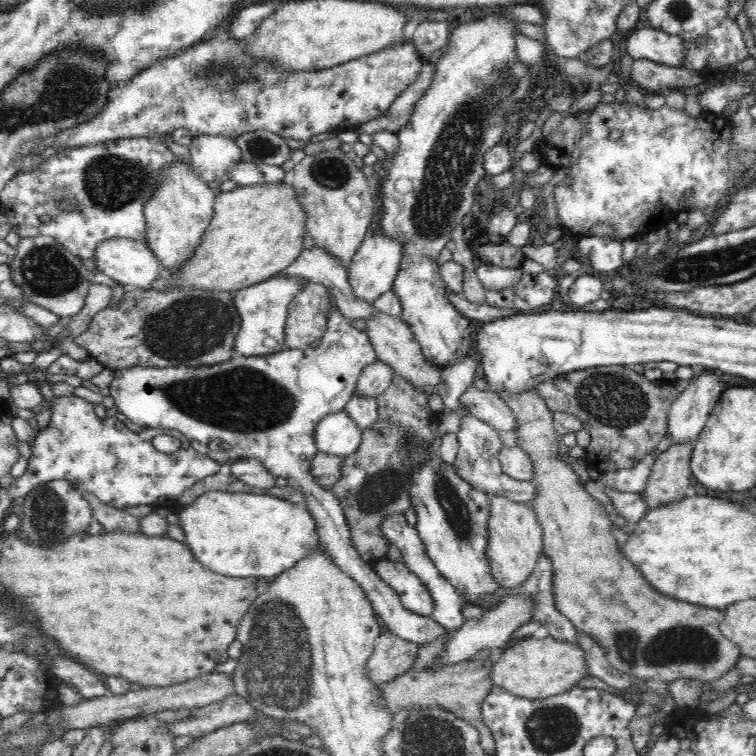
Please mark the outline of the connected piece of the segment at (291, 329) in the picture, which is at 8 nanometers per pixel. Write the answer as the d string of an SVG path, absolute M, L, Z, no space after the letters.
M310 283L288 305L285 349L304 349L324 337L332 296L324 285Z

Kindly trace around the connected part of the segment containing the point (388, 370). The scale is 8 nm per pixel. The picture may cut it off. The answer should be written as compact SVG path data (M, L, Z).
M381 361L374 362L362 370L354 396L377 398L388 390L394 378L392 367Z

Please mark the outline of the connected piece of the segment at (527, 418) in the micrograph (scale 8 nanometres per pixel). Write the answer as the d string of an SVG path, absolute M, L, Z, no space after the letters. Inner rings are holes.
M530 388L522 394L506 398L505 401L518 421L518 428L514 430L518 448L522 448L533 461L534 478L530 481L536 485L538 494L532 502L532 508L543 530L543 552L552 561L556 609L572 622L577 631L590 635L597 642L604 650L606 660L616 670L621 670L631 677L668 683L678 678L687 678L709 683L732 670L741 652L735 642L728 640L721 633L720 620L723 620L725 611L676 602L674 598L662 596L652 590L648 582L644 582L636 566L632 566L632 562L622 556L622 547L617 545L611 533L614 526L609 514L601 504L594 501L584 484L580 483L575 468L557 456L562 439L555 430L552 411L544 398L538 395L535 388Z

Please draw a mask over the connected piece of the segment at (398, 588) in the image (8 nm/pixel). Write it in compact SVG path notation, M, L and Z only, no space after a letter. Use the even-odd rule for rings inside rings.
M384 556L372 562L372 569L399 594L404 608L426 617L431 616L435 608L432 594L403 560L390 561Z

